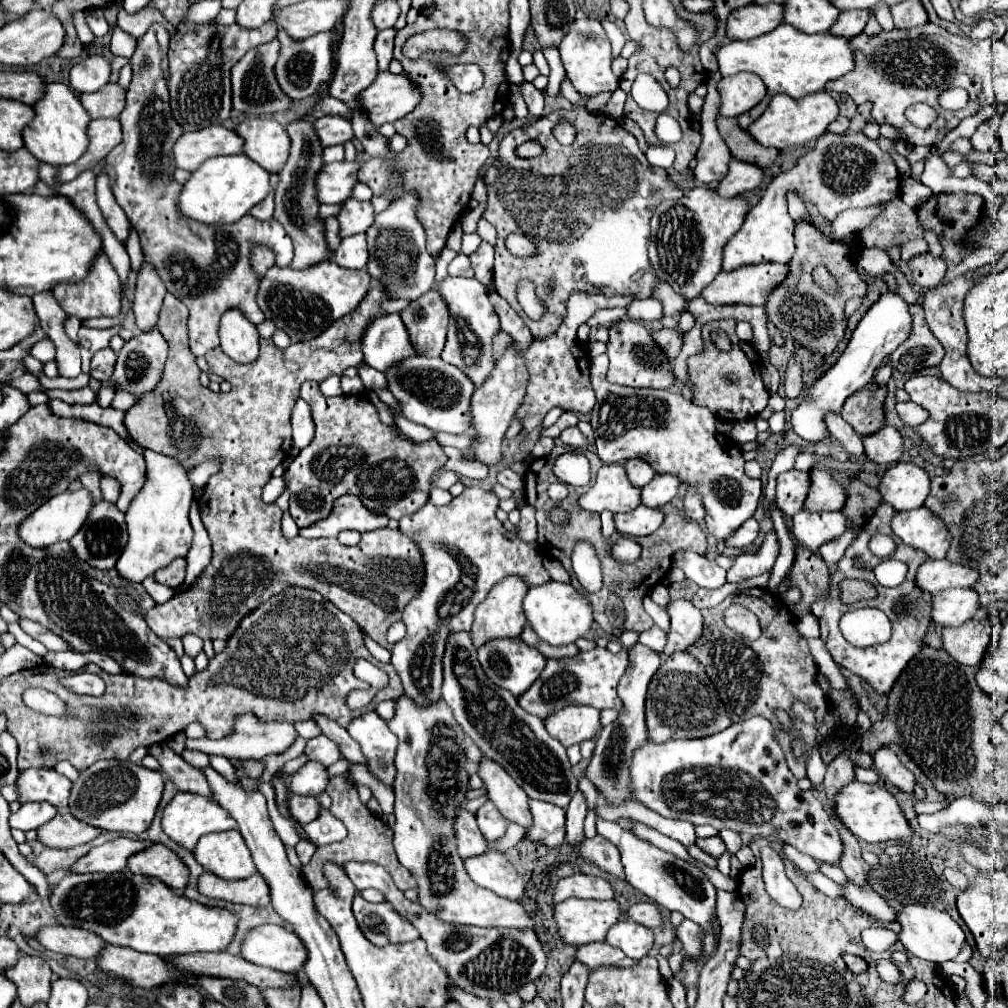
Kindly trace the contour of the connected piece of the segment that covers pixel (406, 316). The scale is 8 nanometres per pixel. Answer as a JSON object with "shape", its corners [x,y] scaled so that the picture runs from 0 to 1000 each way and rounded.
{"shape":[[[428,287],[420,295],[408,299],[396,313],[400,322],[404,322],[410,346],[416,352],[436,354],[443,330],[443,303],[436,291]]]}

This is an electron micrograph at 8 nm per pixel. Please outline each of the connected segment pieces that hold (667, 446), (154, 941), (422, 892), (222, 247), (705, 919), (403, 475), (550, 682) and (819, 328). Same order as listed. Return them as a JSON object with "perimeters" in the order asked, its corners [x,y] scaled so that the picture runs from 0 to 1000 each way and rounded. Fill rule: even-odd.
{"perimeters":[[[[602,352],[588,354],[586,380],[592,390],[592,402],[586,408],[586,424],[590,430],[590,449],[604,461],[636,455],[652,469],[674,473],[680,485],[693,489],[699,503],[701,527],[717,543],[725,527],[747,513],[755,493],[755,475],[745,475],[737,467],[737,447],[723,432],[711,428],[711,414],[701,404],[691,404],[678,392],[662,386],[608,382],[600,376],[600,366]]],[[[126,862],[110,868],[64,868],[53,880],[49,898],[55,912],[64,920],[82,920],[84,924],[98,928],[108,938],[130,939],[158,949],[172,945],[221,943],[229,936],[235,920],[235,910],[231,906],[188,894],[158,876],[158,872],[134,868]]],[[[398,689],[392,699],[394,709],[394,731],[396,731],[396,745],[394,745],[394,773],[392,773],[392,846],[396,856],[408,864],[414,874],[414,894],[432,910],[443,916],[453,918],[471,918],[471,920],[513,920],[529,922],[527,910],[513,894],[499,892],[485,882],[471,878],[461,860],[459,852],[451,840],[451,824],[449,824],[449,811],[453,807],[455,797],[461,795],[461,785],[465,781],[463,765],[461,765],[461,727],[455,723],[445,699],[436,693],[432,699],[412,699],[408,691]]],[[[150,25],[144,35],[136,39],[136,47],[132,57],[128,59],[132,66],[132,78],[126,88],[126,104],[122,112],[118,114],[120,128],[122,128],[122,140],[106,154],[104,168],[110,176],[110,188],[120,203],[120,207],[126,211],[126,217],[130,223],[138,229],[140,235],[140,247],[144,257],[154,263],[158,269],[164,285],[168,291],[178,295],[188,307],[188,342],[191,352],[203,352],[207,346],[213,346],[217,342],[217,316],[227,307],[237,307],[249,320],[257,320],[263,316],[261,309],[253,301],[253,291],[259,281],[255,271],[247,263],[247,249],[251,243],[267,243],[273,253],[277,265],[285,265],[291,257],[291,239],[269,215],[269,219],[257,219],[249,213],[239,215],[237,219],[229,223],[217,223],[217,225],[205,225],[193,219],[186,219],[176,209],[176,195],[180,189],[180,184],[172,180],[172,174],[166,174],[164,168],[174,168],[170,148],[174,140],[180,136],[182,128],[180,124],[170,116],[170,104],[168,104],[168,92],[166,92],[166,49],[168,49],[168,33],[162,25]]],[[[592,813],[592,826],[596,830],[600,830],[602,834],[606,834],[614,842],[622,874],[632,884],[640,886],[644,892],[648,892],[650,896],[654,896],[666,904],[676,904],[680,912],[686,912],[697,920],[697,926],[699,926],[697,939],[699,939],[699,945],[705,947],[709,941],[709,930],[705,924],[705,914],[711,910],[709,908],[711,882],[705,878],[705,874],[699,870],[699,866],[693,860],[686,858],[684,854],[678,854],[678,852],[670,850],[668,846],[656,844],[648,836],[634,832],[624,822],[618,822],[614,816]]],[[[313,378],[299,382],[299,394],[309,402],[314,428],[309,441],[289,457],[281,471],[289,487],[287,509],[297,525],[324,513],[330,497],[342,489],[358,493],[362,503],[386,515],[398,515],[424,499],[428,473],[443,457],[434,438],[410,439],[396,434],[392,426],[378,420],[374,406],[364,394],[322,394]]],[[[590,642],[586,646],[574,646],[570,652],[564,654],[545,654],[535,676],[531,676],[531,680],[527,680],[527,684],[515,691],[515,699],[537,713],[564,699],[586,699],[594,705],[598,703],[618,705],[618,695],[614,695],[612,689],[612,678],[620,668],[622,660],[624,654],[620,644],[608,650],[604,644],[596,642]]],[[[791,219],[789,223],[789,251],[783,259],[783,273],[777,277],[773,287],[759,299],[761,318],[767,320],[777,332],[787,336],[791,342],[799,344],[807,352],[822,352],[838,334],[840,316],[838,316],[838,299],[844,295],[858,295],[858,279],[852,275],[846,259],[842,257],[842,245],[818,235],[807,221]],[[811,263],[818,263],[830,279],[830,289],[820,291],[809,283],[805,269]]]]}

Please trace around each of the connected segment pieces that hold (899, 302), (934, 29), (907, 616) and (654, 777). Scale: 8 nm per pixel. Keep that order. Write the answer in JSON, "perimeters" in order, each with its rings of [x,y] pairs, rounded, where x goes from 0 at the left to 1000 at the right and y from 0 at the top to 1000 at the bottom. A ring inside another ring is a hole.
{"perimeters":[[[[880,289],[872,295],[872,299],[868,299],[862,309],[856,313],[856,316],[852,318],[850,326],[846,328],[846,334],[840,342],[840,346],[836,348],[836,352],[830,356],[830,360],[818,370],[814,372],[805,386],[805,394],[799,396],[785,412],[785,422],[787,428],[797,434],[799,438],[820,438],[822,436],[822,428],[818,422],[818,410],[826,408],[832,410],[838,396],[844,394],[846,390],[854,388],[864,374],[868,372],[868,368],[874,364],[874,360],[878,358],[878,354],[884,352],[884,348],[888,348],[904,330],[904,311],[902,311],[902,301],[886,291]]],[[[918,23],[902,31],[900,29],[874,31],[872,35],[866,35],[866,37],[854,33],[850,37],[844,37],[842,45],[848,53],[848,68],[844,72],[838,72],[830,80],[822,80],[818,84],[818,90],[824,90],[824,92],[838,90],[848,100],[848,104],[864,100],[866,102],[864,116],[870,122],[880,122],[892,128],[896,138],[908,146],[930,144],[943,128],[951,124],[953,118],[967,114],[975,106],[971,98],[973,80],[971,76],[961,72],[961,61],[963,61],[961,55],[967,41],[963,41],[957,35],[945,35],[928,23]],[[943,86],[955,86],[961,92],[963,100],[959,108],[938,110],[932,104],[932,94]],[[906,102],[920,102],[926,108],[930,108],[934,116],[922,128],[918,130],[910,128],[898,116],[898,108]]],[[[874,499],[868,507],[868,511],[864,513],[864,517],[860,517],[856,529],[852,531],[850,537],[844,539],[844,543],[838,547],[838,551],[834,553],[834,557],[830,559],[830,566],[828,570],[824,570],[824,592],[820,596],[813,596],[807,600],[807,610],[813,614],[813,620],[814,620],[814,636],[818,638],[820,646],[824,648],[826,656],[834,662],[838,662],[840,666],[852,670],[854,674],[858,674],[864,684],[868,688],[882,688],[884,686],[884,680],[888,678],[888,674],[894,670],[894,666],[900,662],[900,658],[914,646],[914,642],[918,640],[918,628],[920,628],[920,622],[924,620],[924,590],[914,586],[910,580],[908,580],[908,568],[912,564],[912,561],[920,555],[916,549],[900,543],[896,537],[888,537],[890,539],[890,545],[886,549],[886,555],[890,557],[898,557],[902,561],[902,566],[900,566],[900,574],[888,582],[888,584],[880,584],[880,582],[874,582],[866,570],[866,564],[874,559],[872,553],[868,553],[864,547],[862,547],[862,533],[870,531],[870,529],[876,529],[876,531],[882,531],[882,533],[888,533],[882,519],[884,519],[884,513],[888,511],[888,507],[884,505],[884,501],[880,499]],[[848,555],[854,555],[856,557],[856,564],[850,564],[848,561]],[[838,574],[854,574],[854,576],[860,576],[864,578],[868,584],[870,584],[870,592],[868,594],[862,594],[862,596],[854,596],[850,598],[852,602],[870,602],[874,604],[882,616],[884,616],[884,634],[880,638],[874,638],[874,640],[866,640],[866,642],[860,642],[860,644],[850,644],[838,636],[834,636],[834,626],[832,626],[832,612],[838,608],[838,598],[832,594],[832,578],[838,576]]],[[[745,711],[729,717],[719,725],[695,733],[666,733],[662,737],[640,737],[626,751],[624,769],[626,783],[634,797],[652,805],[664,813],[684,814],[688,818],[703,816],[709,822],[727,822],[731,826],[743,826],[747,830],[773,832],[787,838],[791,844],[807,850],[813,856],[832,858],[836,850],[836,836],[832,824],[824,816],[816,797],[803,785],[797,787],[791,781],[789,769],[783,765],[777,745],[769,735],[769,723],[759,711]]]]}

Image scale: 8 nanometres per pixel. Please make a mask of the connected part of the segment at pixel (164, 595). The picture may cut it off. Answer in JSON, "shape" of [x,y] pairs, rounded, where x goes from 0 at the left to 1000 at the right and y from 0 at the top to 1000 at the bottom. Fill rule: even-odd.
{"shape":[[[146,572],[146,576],[142,576],[142,582],[144,582],[144,586],[150,590],[150,594],[152,594],[154,598],[164,598],[164,596],[168,596],[168,594],[174,590],[172,584],[154,578],[152,572]]]}

